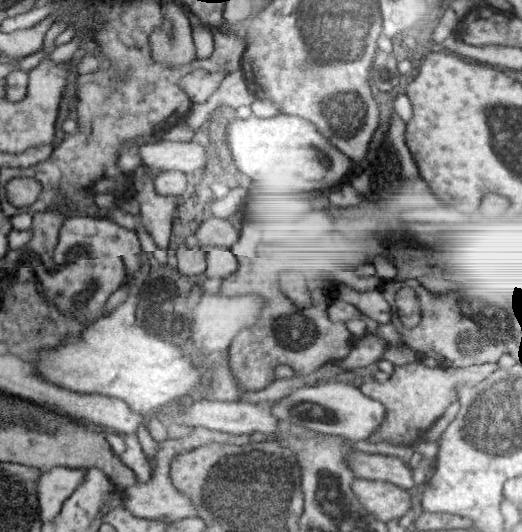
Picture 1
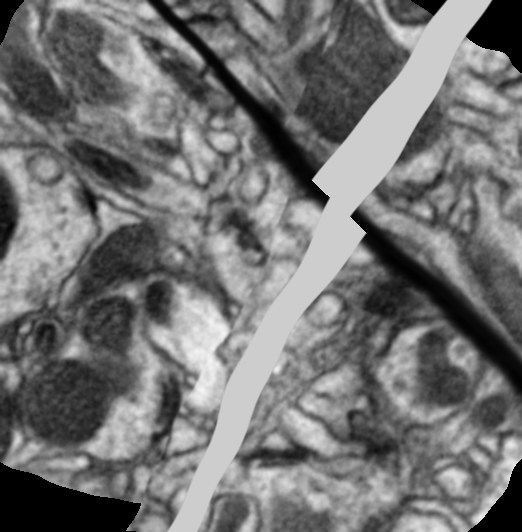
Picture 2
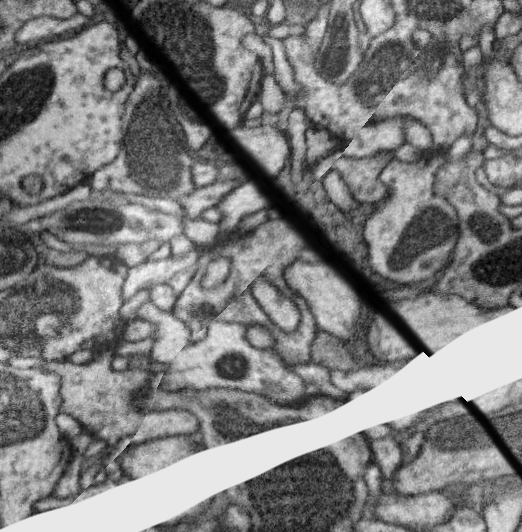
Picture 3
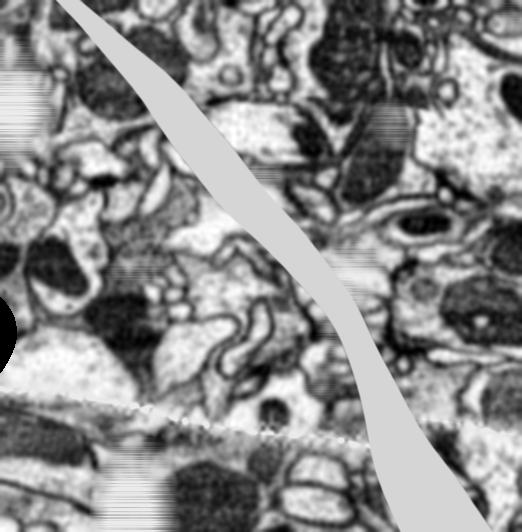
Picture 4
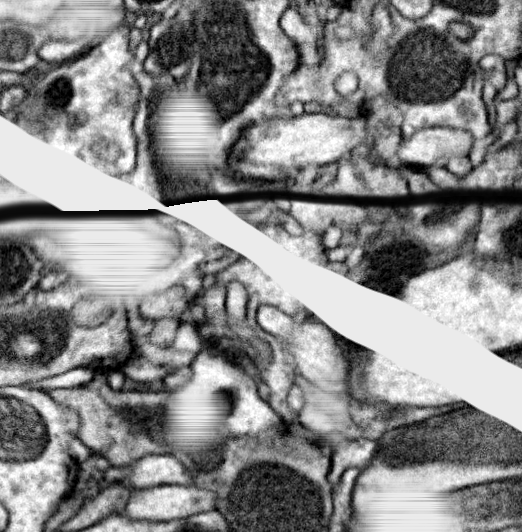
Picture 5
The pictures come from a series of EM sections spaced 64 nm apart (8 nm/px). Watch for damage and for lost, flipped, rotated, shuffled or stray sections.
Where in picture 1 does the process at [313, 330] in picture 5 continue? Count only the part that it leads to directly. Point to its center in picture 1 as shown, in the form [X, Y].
[216, 321]

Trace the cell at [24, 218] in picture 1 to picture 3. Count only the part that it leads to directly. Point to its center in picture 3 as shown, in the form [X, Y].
[516, 197]

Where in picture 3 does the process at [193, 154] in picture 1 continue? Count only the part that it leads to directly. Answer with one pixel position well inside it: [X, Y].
[363, 140]

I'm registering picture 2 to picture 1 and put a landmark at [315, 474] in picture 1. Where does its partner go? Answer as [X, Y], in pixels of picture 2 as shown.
[297, 41]

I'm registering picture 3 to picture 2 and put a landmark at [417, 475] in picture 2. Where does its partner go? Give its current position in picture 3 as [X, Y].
[468, 156]

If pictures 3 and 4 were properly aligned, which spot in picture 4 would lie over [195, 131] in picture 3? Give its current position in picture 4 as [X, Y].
[346, 133]

